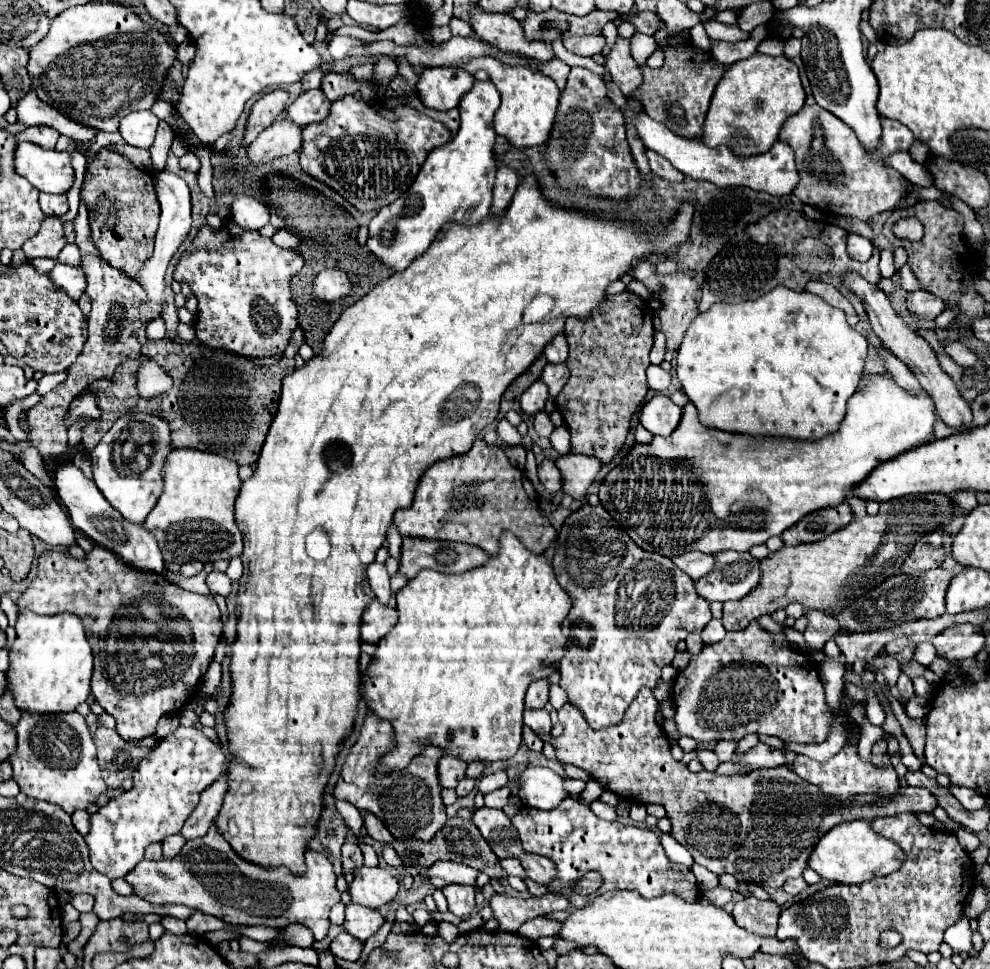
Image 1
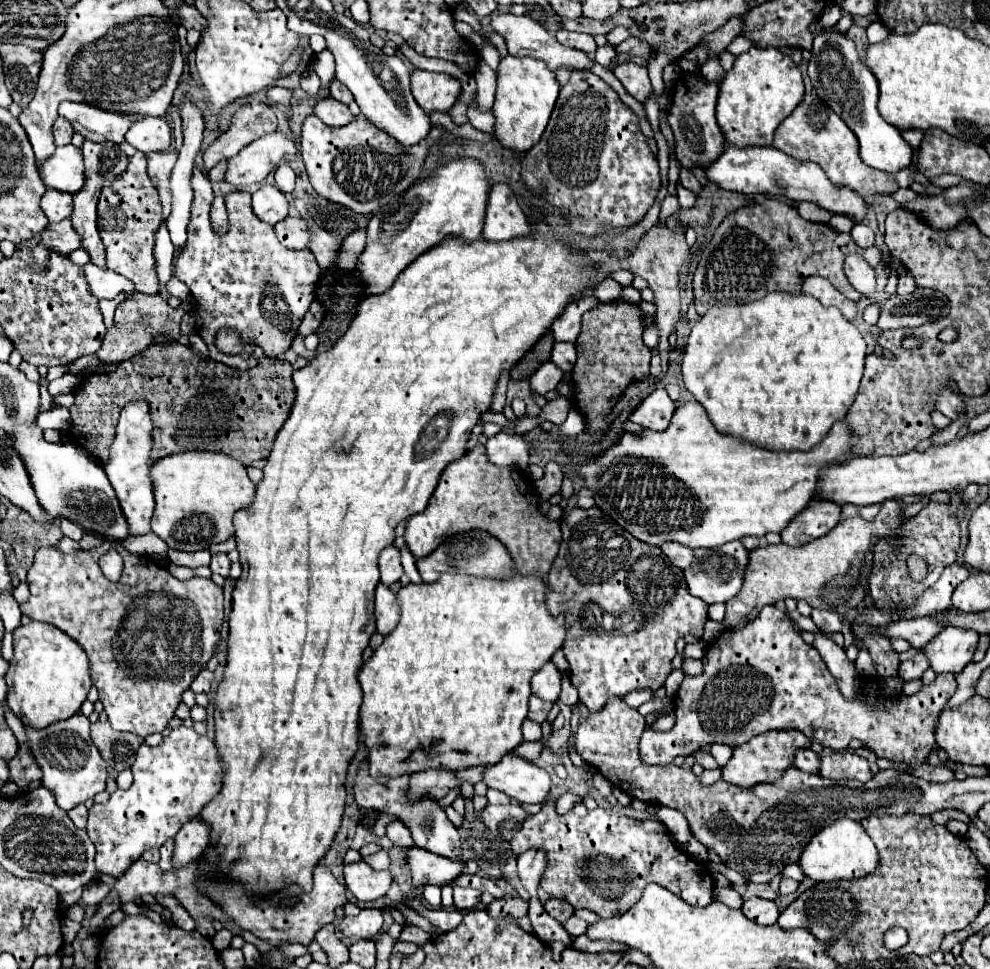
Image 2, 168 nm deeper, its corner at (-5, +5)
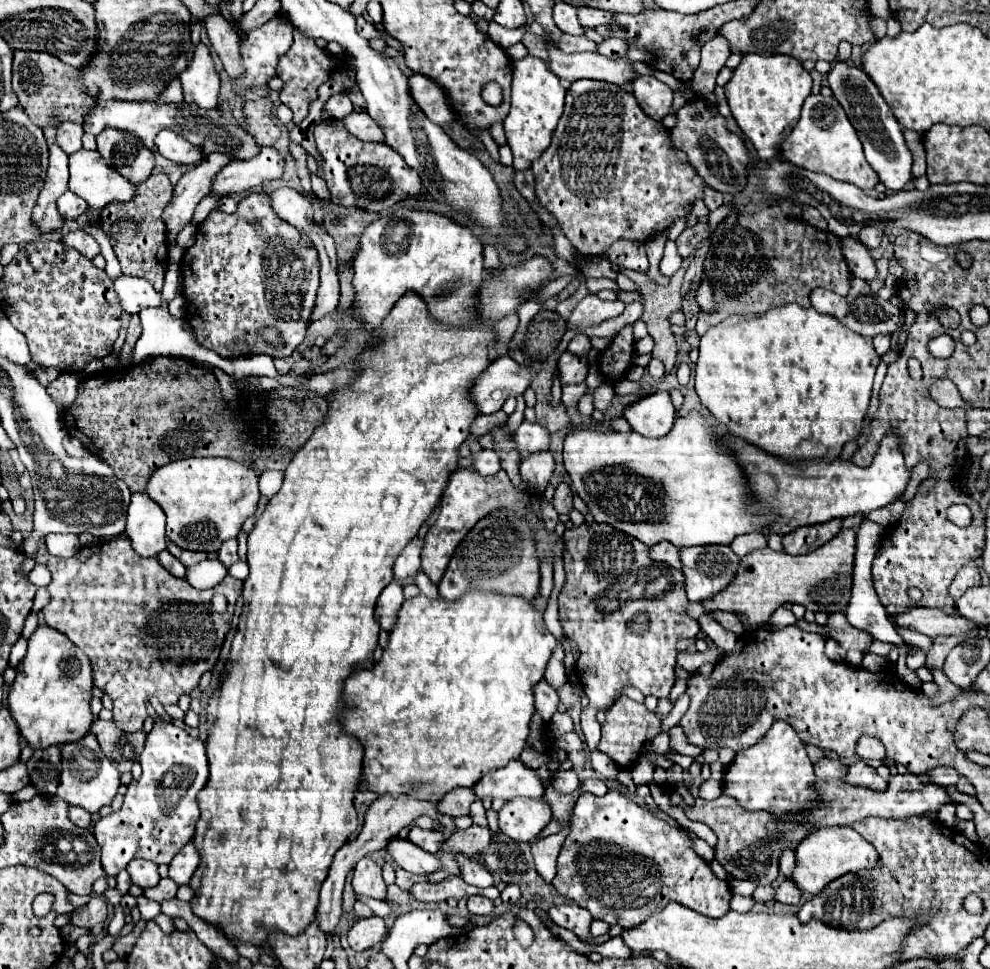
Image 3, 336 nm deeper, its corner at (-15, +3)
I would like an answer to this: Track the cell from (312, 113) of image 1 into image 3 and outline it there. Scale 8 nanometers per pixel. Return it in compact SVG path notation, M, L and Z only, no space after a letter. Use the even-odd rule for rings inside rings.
M351 111L341 119L347 131L351 131L361 141L383 141L383 131L371 117L367 117L365 111Z

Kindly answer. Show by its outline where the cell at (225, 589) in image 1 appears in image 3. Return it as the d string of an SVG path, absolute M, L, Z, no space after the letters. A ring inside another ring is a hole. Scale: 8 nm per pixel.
M229 539L229 541L225 541L221 545L221 549L219 549L219 561L223 561L225 567L231 567L233 563L239 561L239 557L237 557L237 539Z

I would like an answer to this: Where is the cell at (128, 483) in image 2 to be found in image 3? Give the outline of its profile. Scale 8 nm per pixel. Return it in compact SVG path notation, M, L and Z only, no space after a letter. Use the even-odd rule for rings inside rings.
M147 493L131 495L125 533L141 557L153 557L165 549L165 515Z

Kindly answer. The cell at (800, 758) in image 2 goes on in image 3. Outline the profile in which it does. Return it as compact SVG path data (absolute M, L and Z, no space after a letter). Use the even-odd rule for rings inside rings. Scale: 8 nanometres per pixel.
M823 757L821 761L817 761L813 769L817 779L843 779L847 773L847 767L841 761L835 761L829 757Z

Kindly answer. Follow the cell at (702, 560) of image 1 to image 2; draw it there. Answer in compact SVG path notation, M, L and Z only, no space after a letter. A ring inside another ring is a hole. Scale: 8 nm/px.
M669 541L669 543L663 543L659 549L661 549L663 555L667 555L669 561L671 561L675 567L679 567L679 569L689 567L689 563L693 561L693 549L685 547L685 545L681 545L681 543L671 543L671 541Z

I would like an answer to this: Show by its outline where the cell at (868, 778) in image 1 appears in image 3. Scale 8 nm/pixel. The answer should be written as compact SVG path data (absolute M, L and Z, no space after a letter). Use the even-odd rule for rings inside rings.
M855 761L853 765L849 765L845 781L861 785L861 787L869 787L869 789L875 789L875 791L887 789L887 781L881 779L877 775L877 771L873 767L869 767L865 761Z

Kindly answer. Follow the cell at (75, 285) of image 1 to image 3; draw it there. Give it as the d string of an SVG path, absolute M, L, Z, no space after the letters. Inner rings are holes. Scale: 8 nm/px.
M119 275L113 279L113 289L115 289L115 295L119 297L121 307L131 315L139 313L143 307L161 305L161 295L145 279Z

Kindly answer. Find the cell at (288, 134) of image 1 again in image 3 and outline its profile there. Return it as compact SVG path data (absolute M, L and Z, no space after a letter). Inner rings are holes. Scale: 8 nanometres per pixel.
M261 147L261 153L247 161L231 161L213 181L211 193L235 195L259 187L267 181L281 179L285 169L285 159L275 147Z

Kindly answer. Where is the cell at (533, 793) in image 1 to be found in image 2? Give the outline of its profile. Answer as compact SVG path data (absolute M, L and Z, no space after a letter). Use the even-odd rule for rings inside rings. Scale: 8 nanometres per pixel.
M513 753L487 767L483 781L489 789L497 789L519 803L543 803L551 789L551 777L545 769Z

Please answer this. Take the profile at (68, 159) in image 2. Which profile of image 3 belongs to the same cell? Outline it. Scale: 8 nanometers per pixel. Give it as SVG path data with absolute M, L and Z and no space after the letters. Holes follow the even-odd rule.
M79 149L69 155L69 189L83 197L91 209L103 209L113 201L129 201L135 185L113 171L97 151Z

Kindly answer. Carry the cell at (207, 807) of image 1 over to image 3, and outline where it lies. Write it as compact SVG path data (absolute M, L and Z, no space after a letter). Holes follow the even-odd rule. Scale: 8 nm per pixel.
M189 841L169 863L169 877L177 883L177 885L185 885L189 883L189 879L193 877L195 869L199 867L199 853L195 849L195 843Z

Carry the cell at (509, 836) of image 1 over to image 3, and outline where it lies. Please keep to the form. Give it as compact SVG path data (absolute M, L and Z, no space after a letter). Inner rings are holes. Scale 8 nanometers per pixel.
M511 799L499 811L499 829L515 841L531 841L551 821L551 807L543 799Z

